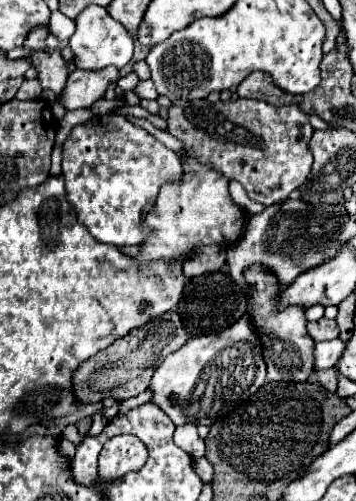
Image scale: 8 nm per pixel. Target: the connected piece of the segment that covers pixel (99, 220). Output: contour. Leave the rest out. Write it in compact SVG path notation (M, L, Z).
M100 115L72 127L62 145L62 177L76 217L102 243L124 247L146 239L140 221L156 203L164 181L182 175L180 159L164 143L122 115Z

